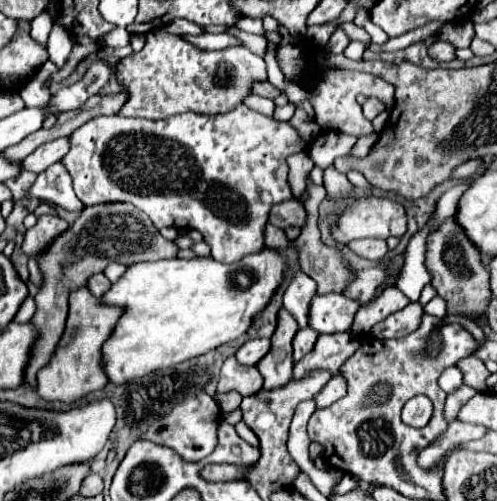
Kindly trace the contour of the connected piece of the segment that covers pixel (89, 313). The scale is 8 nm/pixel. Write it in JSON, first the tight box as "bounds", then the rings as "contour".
{"bounds":[38,289,122,403],"contour":[[[78,289],[70,295],[66,331],[58,341],[50,363],[38,371],[38,393],[42,399],[74,403],[96,389],[104,389],[110,383],[102,365],[102,343],[112,335],[122,315],[122,307],[100,303],[100,299],[96,299],[88,289]]]}

